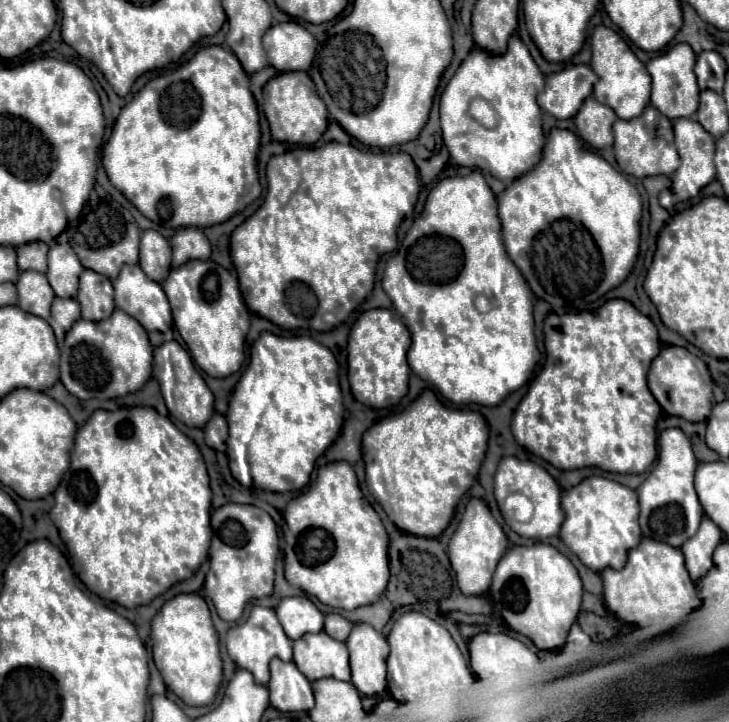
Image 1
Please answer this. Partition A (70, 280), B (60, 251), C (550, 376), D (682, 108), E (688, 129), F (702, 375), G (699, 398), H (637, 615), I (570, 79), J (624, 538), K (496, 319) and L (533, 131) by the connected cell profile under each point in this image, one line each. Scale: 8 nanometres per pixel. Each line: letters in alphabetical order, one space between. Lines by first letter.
A B
C
D
E
F G
H
I
J
K
L

